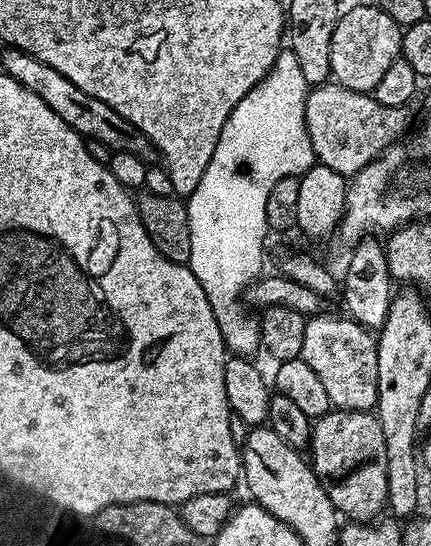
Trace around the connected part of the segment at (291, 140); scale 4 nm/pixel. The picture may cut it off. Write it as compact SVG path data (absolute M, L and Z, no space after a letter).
M291 48L281 49L274 60L274 68L257 86L250 88L250 92L238 100L234 112L230 112L218 136L214 156L210 156L210 164L206 164L206 172L202 172L202 180L198 180L198 188L194 188L194 192L186 198L190 216L190 260L186 264L194 272L198 284L202 284L206 300L210 300L225 347L236 356L255 355L255 350L259 351L262 346L259 321L244 311L242 299L263 271L260 269L264 266L264 237L270 234L266 220L266 200L270 197L270 188L286 176L299 178L310 167L317 165L316 153L310 144L310 132L306 132L309 89L306 76L302 76L302 68L298 68L298 56L294 56Z

